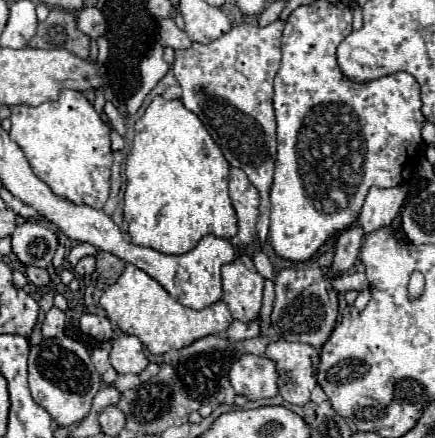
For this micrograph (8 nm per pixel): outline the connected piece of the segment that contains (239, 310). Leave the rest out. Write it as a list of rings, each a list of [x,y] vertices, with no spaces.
[[[239,256],[235,262],[223,266],[223,302],[229,306],[231,316],[239,322],[253,322],[259,318],[261,310],[261,296],[263,296],[263,278],[255,270],[253,260],[249,256]]]

